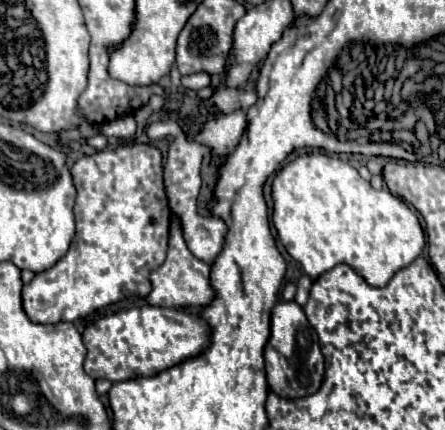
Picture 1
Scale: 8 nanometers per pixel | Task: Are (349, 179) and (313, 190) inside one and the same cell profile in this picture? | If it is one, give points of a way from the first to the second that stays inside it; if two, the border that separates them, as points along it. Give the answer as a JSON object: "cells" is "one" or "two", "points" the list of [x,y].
{"cells":"one","points":[[337,175]]}

